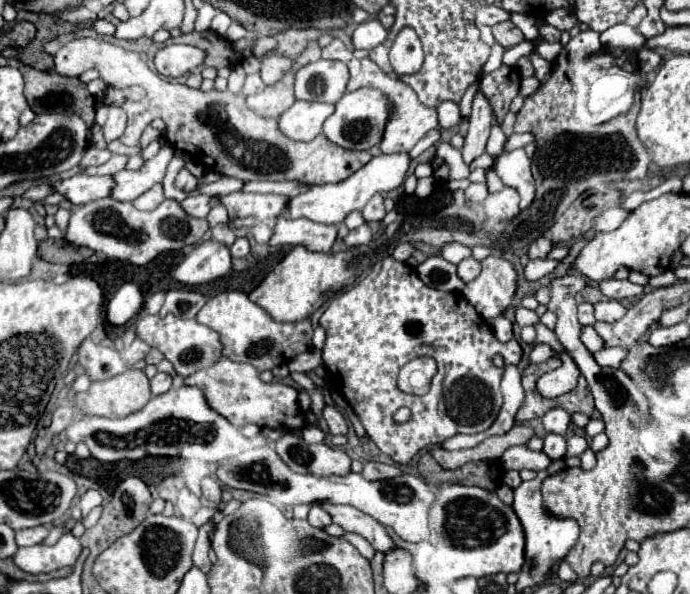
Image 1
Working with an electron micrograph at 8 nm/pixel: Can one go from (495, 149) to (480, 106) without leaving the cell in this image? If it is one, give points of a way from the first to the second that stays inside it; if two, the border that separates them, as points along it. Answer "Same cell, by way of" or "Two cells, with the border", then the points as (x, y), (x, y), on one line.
Two cells, with the border (486, 152), (486, 144), (488, 143), (490, 137), (490, 130), (492, 124), (495, 123)

